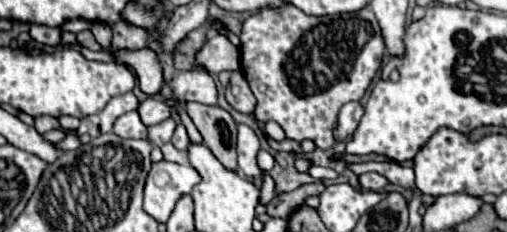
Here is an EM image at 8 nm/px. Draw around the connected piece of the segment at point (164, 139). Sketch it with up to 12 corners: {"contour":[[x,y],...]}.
{"contour":[[174,119],[148,127],[150,145],[172,139]]}

